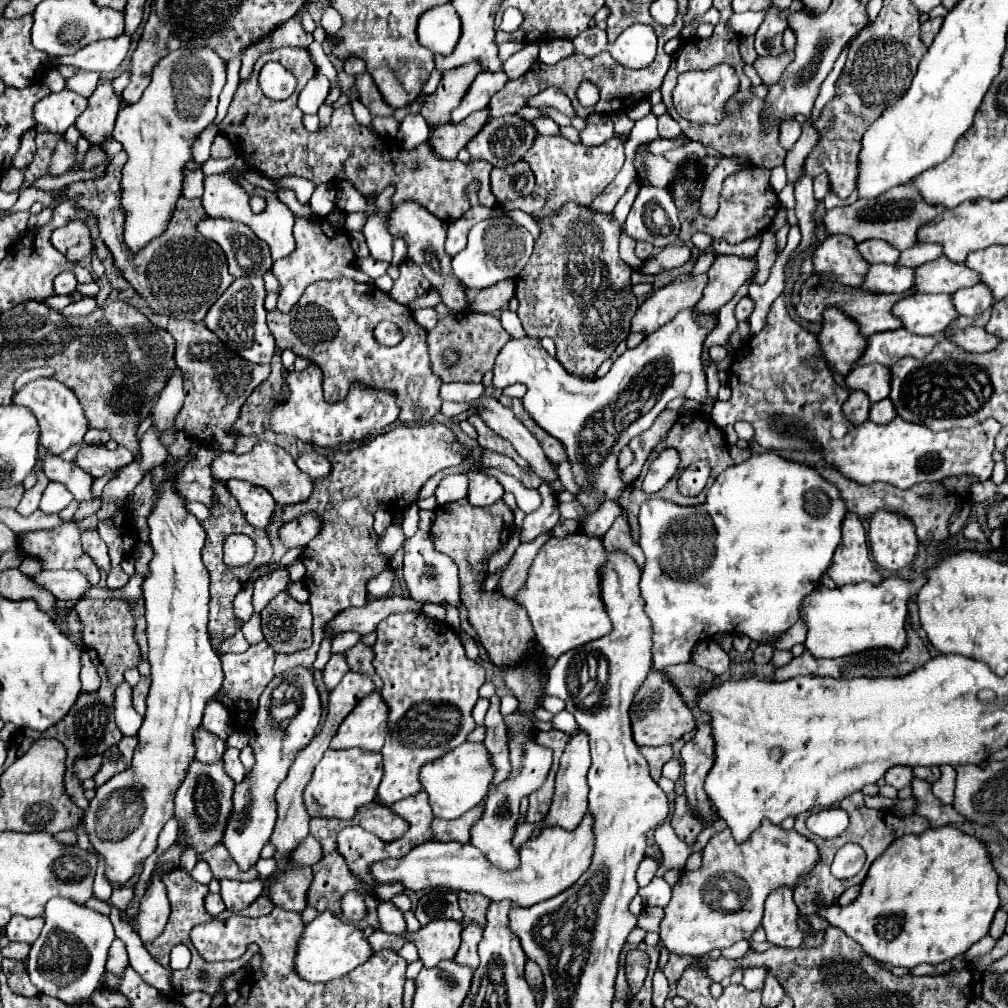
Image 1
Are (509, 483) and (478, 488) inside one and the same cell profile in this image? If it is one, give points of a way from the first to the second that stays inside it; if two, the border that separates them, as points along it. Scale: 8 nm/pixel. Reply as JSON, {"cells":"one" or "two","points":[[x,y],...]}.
{"cells":"two","points":[[473,470],[483,471],[497,477],[504,487],[504,492]]}

